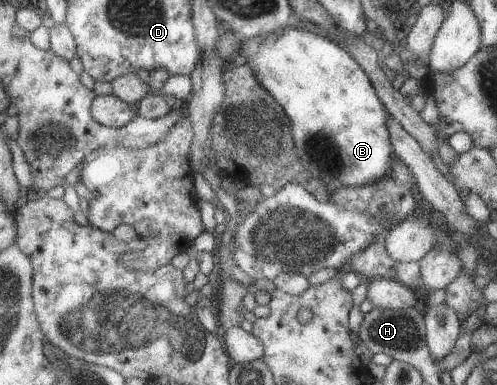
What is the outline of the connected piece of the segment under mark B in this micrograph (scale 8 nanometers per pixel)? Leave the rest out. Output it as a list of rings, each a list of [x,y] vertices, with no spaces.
[[[285,27],[277,33],[271,31],[267,35],[242,39],[237,47],[237,54],[235,60],[245,63],[253,71],[261,89],[265,89],[276,99],[288,117],[291,137],[303,169],[311,177],[324,182],[329,193],[337,187],[369,185],[389,175],[395,155],[385,127],[388,113],[377,99],[367,74],[339,44],[303,27]]]

